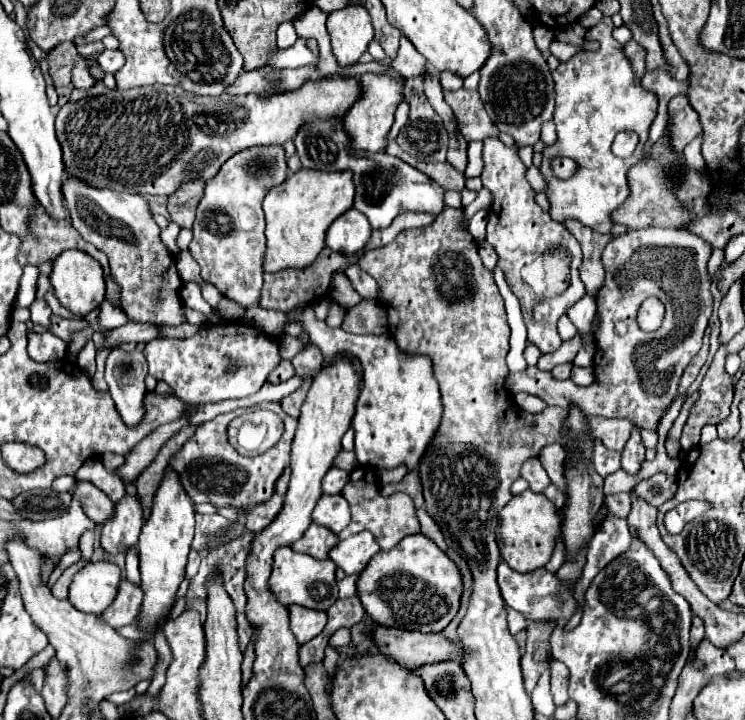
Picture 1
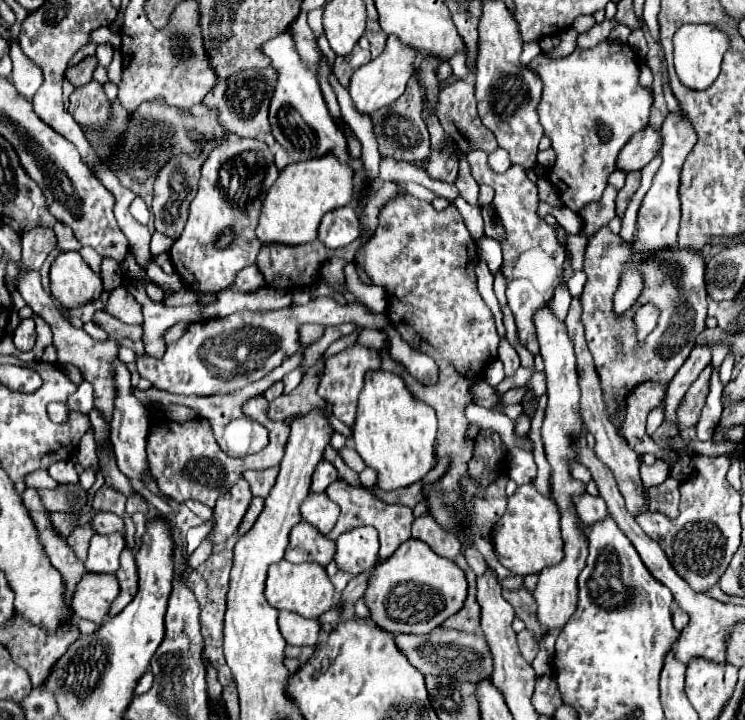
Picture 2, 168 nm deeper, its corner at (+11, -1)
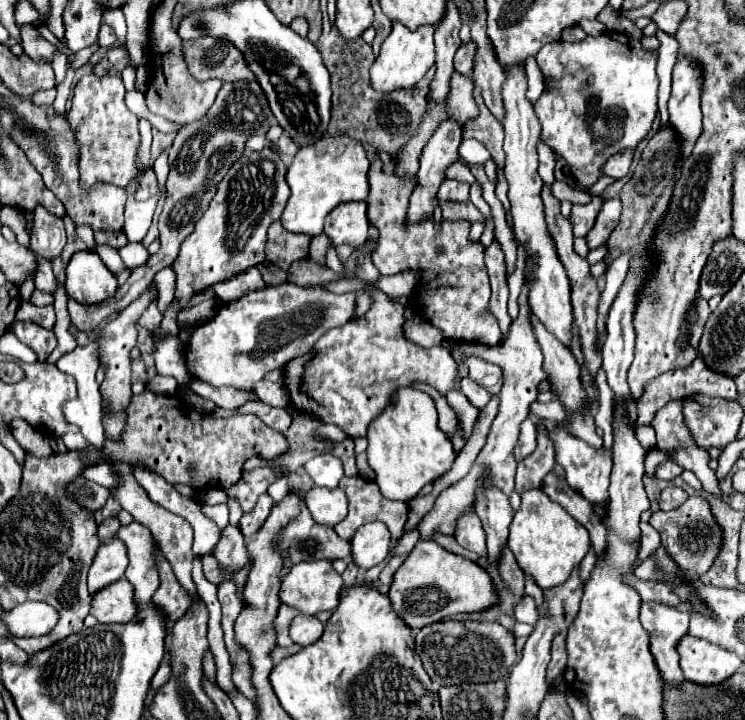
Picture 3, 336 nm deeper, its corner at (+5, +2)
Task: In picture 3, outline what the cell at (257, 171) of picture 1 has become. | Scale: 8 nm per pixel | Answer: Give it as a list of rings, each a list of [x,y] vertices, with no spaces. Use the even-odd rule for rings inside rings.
[[[269,143],[261,151],[243,151],[221,179],[207,213],[195,223],[195,231],[183,241],[177,261],[171,265],[177,273],[175,299],[187,305],[195,293],[265,261],[267,229],[281,217],[289,199],[285,173],[287,167],[281,155]]]

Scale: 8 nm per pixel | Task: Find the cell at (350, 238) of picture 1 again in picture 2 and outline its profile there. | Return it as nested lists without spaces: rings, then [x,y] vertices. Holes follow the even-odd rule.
[[[351,204],[327,212],[319,224],[319,240],[331,250],[351,244],[359,234],[359,218]]]

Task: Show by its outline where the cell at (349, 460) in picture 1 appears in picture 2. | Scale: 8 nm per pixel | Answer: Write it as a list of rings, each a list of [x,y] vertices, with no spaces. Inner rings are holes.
[[[347,444],[345,448],[341,448],[341,456],[343,456],[345,464],[347,464],[351,470],[355,470],[355,472],[365,470],[365,462],[361,462],[361,456],[357,454],[357,450],[353,450],[351,444]]]

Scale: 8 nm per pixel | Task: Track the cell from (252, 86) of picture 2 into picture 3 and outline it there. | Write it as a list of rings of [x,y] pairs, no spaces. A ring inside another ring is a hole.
[[[257,81],[223,83],[207,115],[201,121],[195,121],[183,127],[169,149],[171,171],[165,183],[167,199],[163,205],[163,213],[159,217],[161,249],[155,255],[151,255],[151,259],[143,267],[133,269],[125,285],[121,285],[111,299],[105,299],[103,303],[97,303],[97,305],[79,305],[73,299],[69,299],[69,315],[71,315],[71,321],[79,327],[79,331],[93,329],[113,311],[125,309],[131,301],[135,301],[141,293],[145,293],[145,289],[151,285],[153,275],[159,269],[171,265],[177,259],[179,245],[193,231],[193,225],[197,223],[197,219],[207,211],[219,179],[223,179],[231,163],[239,159],[239,155],[245,149],[245,141],[251,135],[265,135],[273,121],[275,117],[271,115],[267,97]]]

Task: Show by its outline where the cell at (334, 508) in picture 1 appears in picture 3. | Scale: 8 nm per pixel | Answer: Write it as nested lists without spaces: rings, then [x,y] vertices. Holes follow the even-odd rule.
[[[311,487],[305,493],[305,505],[311,511],[315,523],[335,527],[347,515],[347,497],[341,489]]]

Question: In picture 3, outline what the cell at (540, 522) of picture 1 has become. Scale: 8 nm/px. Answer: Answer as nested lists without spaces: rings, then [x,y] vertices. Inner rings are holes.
[[[535,487],[521,495],[521,507],[515,511],[513,523],[509,527],[507,547],[515,555],[525,575],[533,577],[541,589],[549,589],[569,577],[571,567],[579,565],[589,551],[591,541],[587,529],[581,523],[563,511],[559,503],[551,501],[541,487]]]

